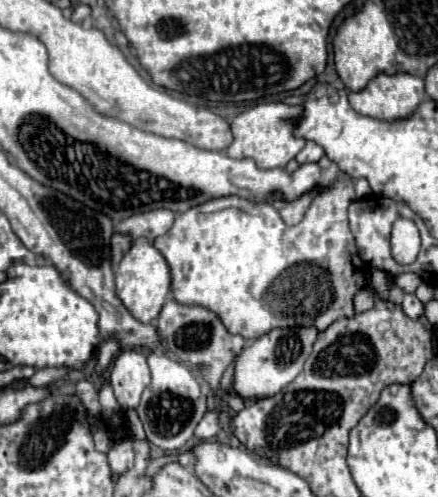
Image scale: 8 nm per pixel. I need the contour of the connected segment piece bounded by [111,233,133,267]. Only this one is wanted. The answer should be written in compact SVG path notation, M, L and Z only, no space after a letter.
M115 233L111 239L111 253L113 253L113 267L117 267L117 263L121 261L121 255L125 255L125 251L129 251L133 239L129 239L129 235L121 235Z

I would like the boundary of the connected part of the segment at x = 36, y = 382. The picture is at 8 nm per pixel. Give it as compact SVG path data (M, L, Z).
M47 367L47 369L39 369L39 371L29 379L29 385L33 385L33 387L43 387L43 385L55 383L57 379L65 377L67 373L69 373L67 367Z

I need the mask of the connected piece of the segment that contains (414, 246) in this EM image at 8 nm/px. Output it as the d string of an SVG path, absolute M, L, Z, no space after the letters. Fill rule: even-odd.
M397 219L393 229L395 229L395 239L401 241L401 255L409 257L409 263L413 263L421 247L417 225L409 219Z

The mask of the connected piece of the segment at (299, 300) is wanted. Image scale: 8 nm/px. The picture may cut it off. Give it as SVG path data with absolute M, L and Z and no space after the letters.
M341 175L325 191L315 195L313 205L297 227L287 227L269 201L251 203L239 197L213 199L177 215L173 227L155 239L155 247L171 267L175 301L201 305L217 313L231 333L243 335L245 339L261 337L275 327L315 325L323 331L335 319L351 317L355 313L353 297L367 283L367 265L353 263L357 247L347 223L347 207L353 199L353 179Z

